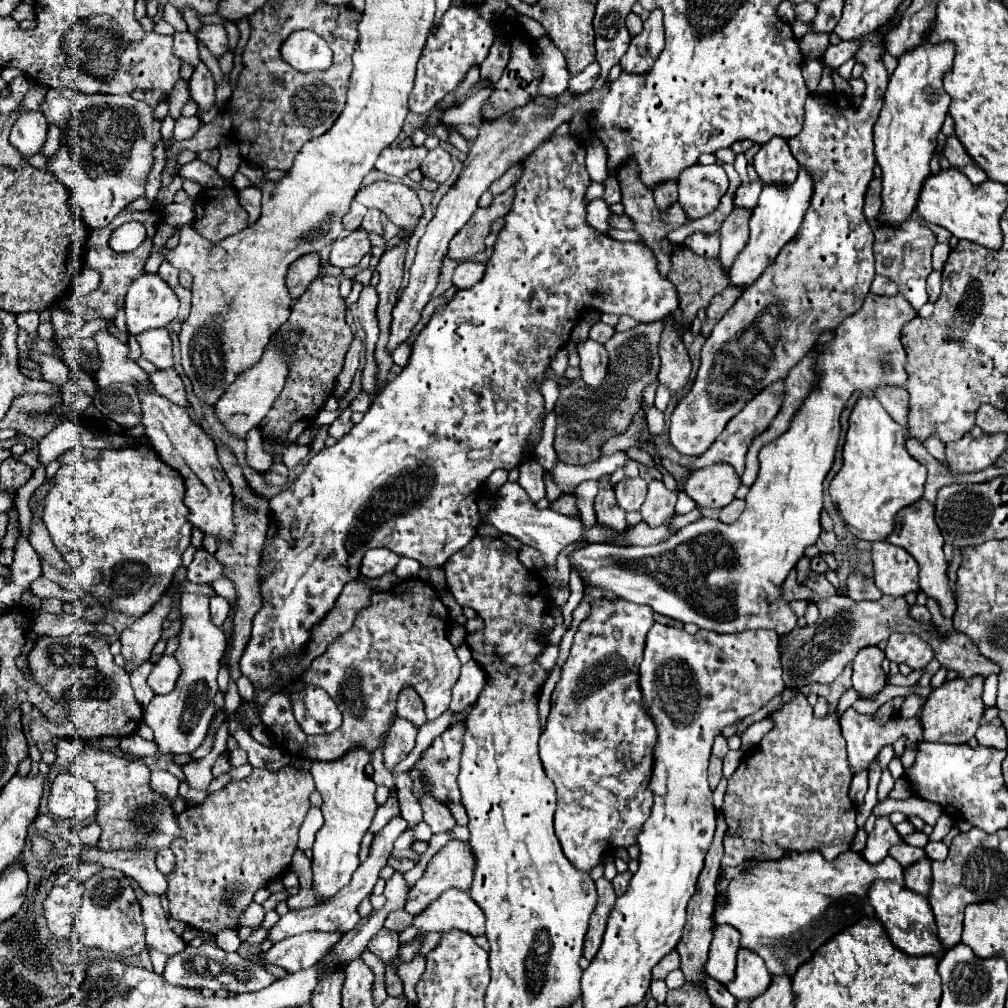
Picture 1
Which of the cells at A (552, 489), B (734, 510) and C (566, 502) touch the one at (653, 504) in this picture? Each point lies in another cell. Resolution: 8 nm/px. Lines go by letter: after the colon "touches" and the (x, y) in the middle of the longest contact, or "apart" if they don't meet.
A: apart
B: apart
C: apart

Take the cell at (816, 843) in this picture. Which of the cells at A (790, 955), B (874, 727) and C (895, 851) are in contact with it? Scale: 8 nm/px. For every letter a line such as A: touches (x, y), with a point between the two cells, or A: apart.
A: touches (787, 852)
B: touches (845, 747)
C: apart

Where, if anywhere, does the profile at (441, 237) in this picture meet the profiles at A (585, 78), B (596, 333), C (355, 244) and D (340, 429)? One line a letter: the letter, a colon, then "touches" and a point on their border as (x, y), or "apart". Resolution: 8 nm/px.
A: touches (575, 95)
B: apart
C: apart
D: apart

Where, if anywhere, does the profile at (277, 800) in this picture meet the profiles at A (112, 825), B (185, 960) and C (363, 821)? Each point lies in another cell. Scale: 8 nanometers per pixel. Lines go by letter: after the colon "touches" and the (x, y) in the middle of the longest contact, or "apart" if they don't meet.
A: touches (178, 832)
B: touches (207, 933)
C: touches (313, 780)

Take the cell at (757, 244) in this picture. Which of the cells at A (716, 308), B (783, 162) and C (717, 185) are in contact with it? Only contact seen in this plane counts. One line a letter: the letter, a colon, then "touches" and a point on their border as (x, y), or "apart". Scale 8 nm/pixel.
A: touches (736, 286)
B: touches (783, 183)
C: apart

